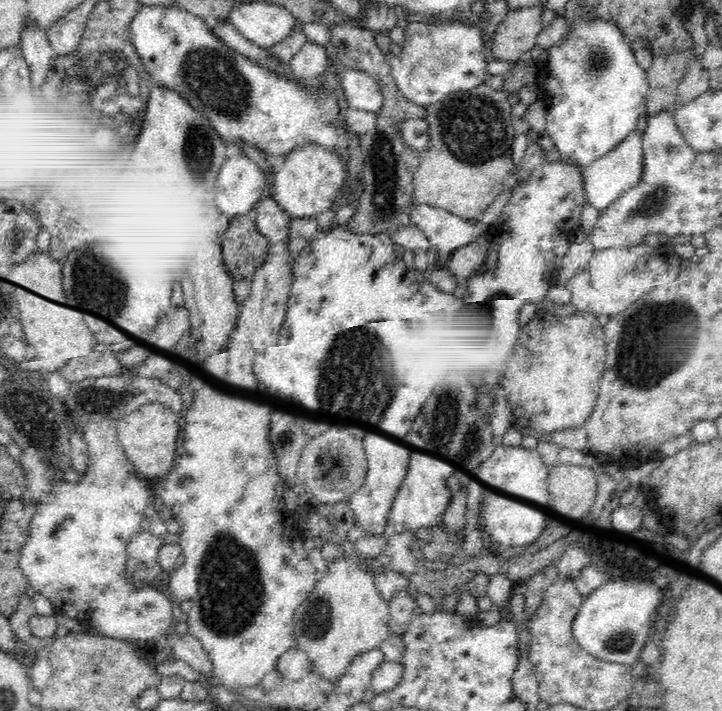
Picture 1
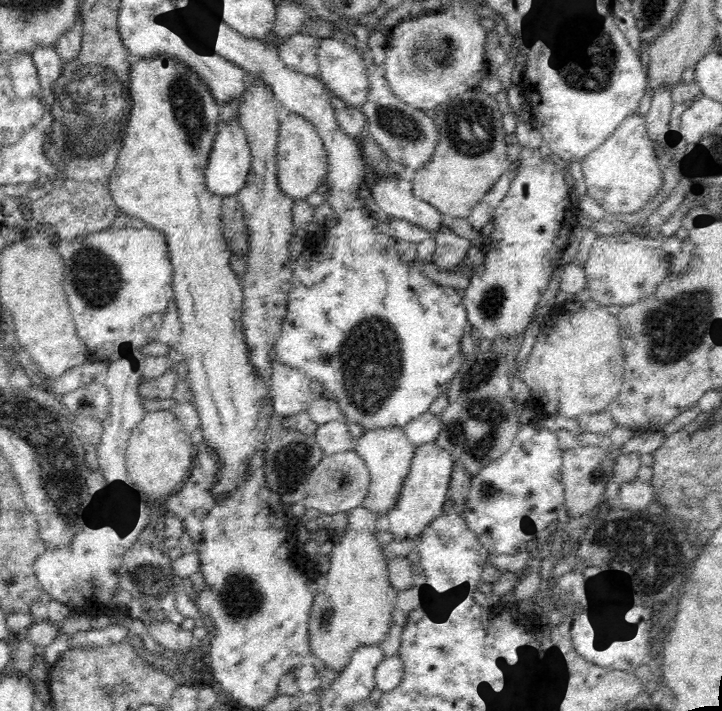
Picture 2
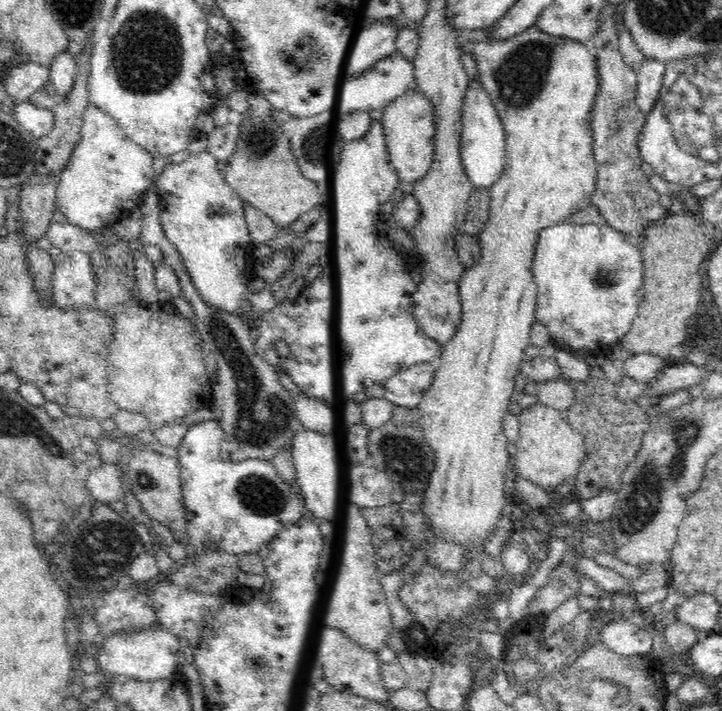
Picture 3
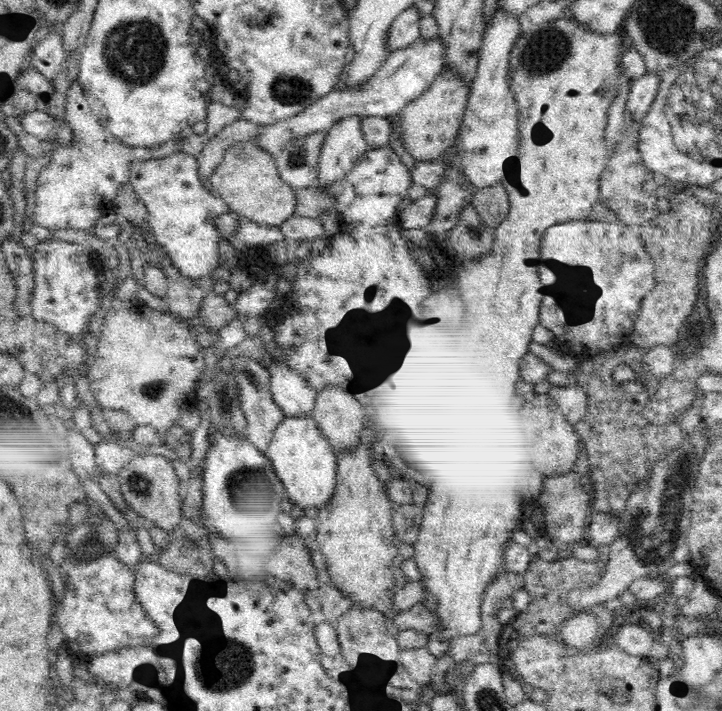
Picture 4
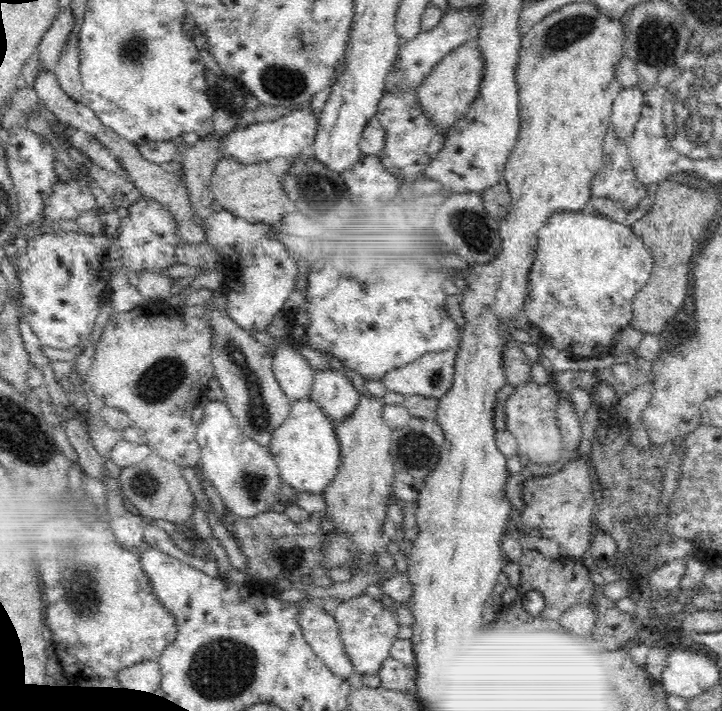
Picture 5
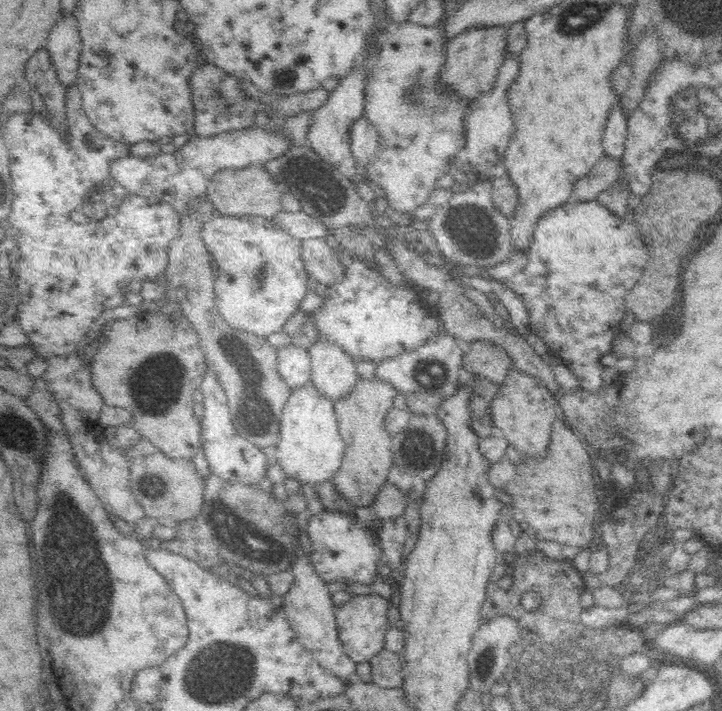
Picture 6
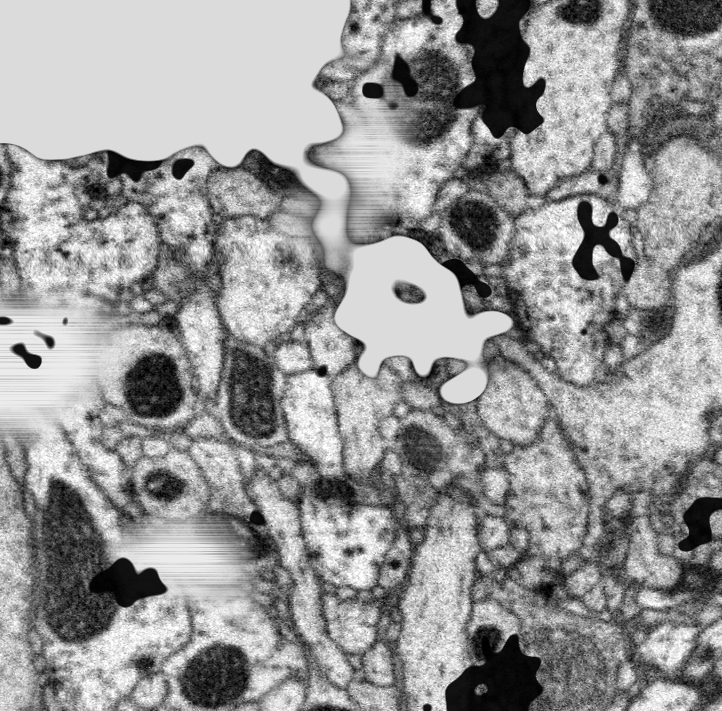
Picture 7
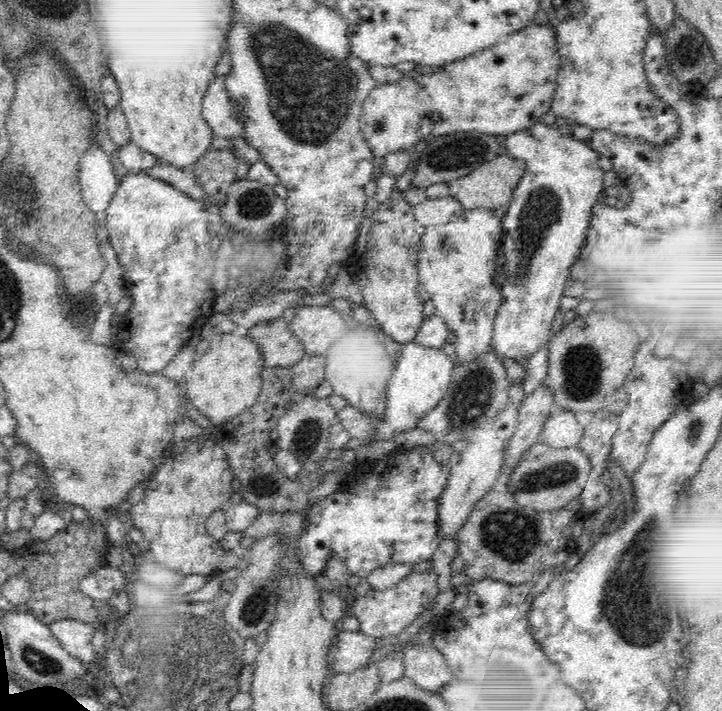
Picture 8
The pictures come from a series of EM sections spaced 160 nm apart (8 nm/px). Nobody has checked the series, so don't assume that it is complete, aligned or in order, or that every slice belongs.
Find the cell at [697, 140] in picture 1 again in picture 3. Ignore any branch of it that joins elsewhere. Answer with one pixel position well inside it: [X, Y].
[38, 122]

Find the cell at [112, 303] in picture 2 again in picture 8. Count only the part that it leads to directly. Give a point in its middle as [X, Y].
[166, 243]

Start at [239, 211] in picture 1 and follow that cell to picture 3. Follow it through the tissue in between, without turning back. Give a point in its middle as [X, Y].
[483, 143]

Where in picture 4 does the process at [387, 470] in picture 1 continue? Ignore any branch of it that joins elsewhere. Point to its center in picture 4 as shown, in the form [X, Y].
[342, 418]

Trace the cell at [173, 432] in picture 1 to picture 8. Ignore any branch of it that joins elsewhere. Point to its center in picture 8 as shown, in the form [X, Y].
[223, 383]

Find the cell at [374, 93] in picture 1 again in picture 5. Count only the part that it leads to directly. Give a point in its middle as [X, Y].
[415, 0]

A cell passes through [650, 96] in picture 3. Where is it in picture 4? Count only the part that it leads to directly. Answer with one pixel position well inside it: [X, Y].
[641, 94]

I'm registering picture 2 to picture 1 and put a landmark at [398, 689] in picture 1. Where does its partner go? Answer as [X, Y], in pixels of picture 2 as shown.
[405, 696]

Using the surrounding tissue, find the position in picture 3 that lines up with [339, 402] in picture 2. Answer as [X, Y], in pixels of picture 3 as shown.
[360, 400]

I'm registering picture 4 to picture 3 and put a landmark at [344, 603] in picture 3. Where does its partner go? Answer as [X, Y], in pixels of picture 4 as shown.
[367, 605]

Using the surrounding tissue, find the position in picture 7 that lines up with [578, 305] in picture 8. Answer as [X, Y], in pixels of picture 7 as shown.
[148, 316]

